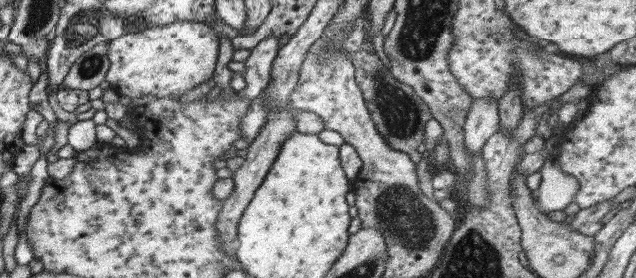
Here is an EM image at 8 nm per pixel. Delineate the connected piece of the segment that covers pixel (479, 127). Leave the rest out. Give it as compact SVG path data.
M491 98L472 100L463 126L463 143L468 153L482 151L485 142L497 133L500 127L498 103Z

